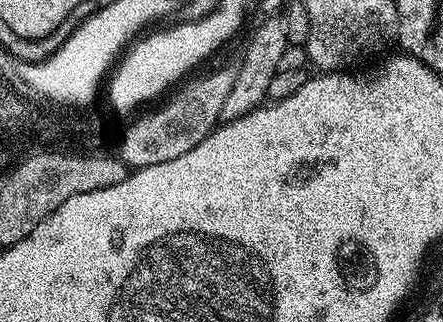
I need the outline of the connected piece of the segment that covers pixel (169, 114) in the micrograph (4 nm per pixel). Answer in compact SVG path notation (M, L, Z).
M230 66L201 76L198 80L191 81L186 88L178 87L178 92L162 108L139 117L125 133L120 133L119 159L130 169L136 170L155 166L159 162L171 162L199 146L199 142L207 139L221 120L220 110L236 76L236 67Z

